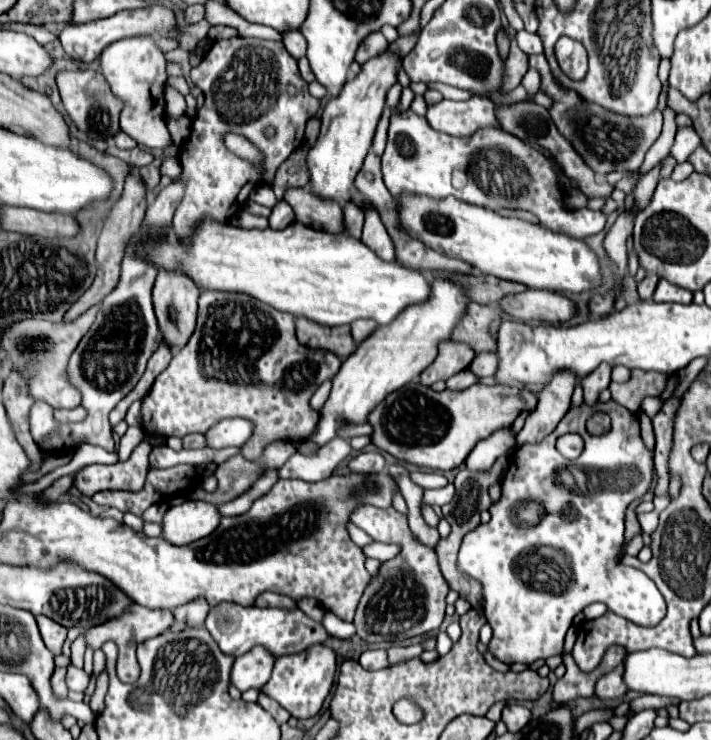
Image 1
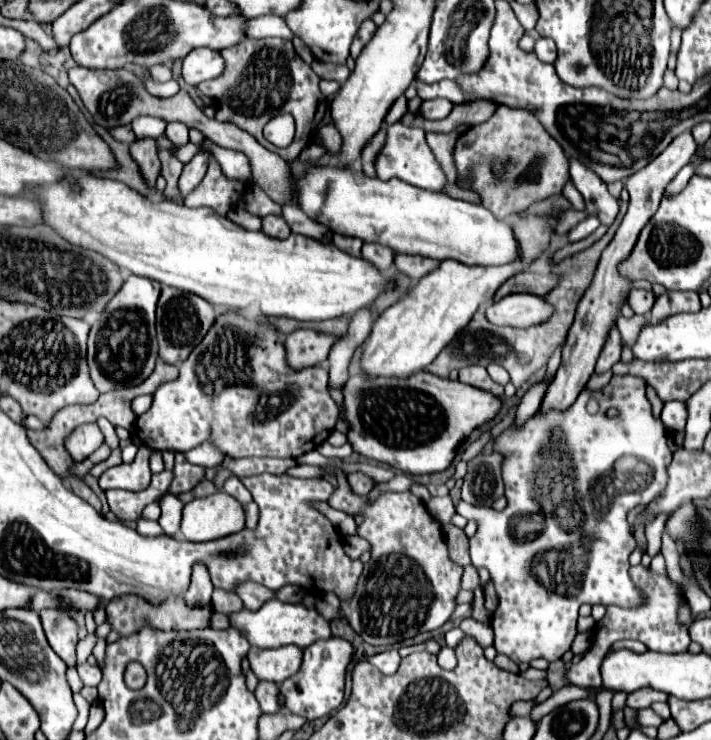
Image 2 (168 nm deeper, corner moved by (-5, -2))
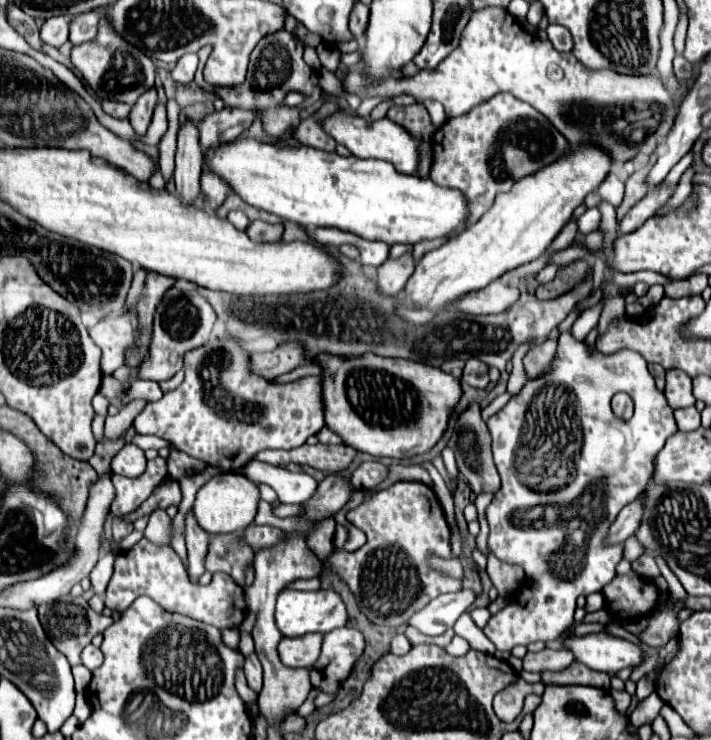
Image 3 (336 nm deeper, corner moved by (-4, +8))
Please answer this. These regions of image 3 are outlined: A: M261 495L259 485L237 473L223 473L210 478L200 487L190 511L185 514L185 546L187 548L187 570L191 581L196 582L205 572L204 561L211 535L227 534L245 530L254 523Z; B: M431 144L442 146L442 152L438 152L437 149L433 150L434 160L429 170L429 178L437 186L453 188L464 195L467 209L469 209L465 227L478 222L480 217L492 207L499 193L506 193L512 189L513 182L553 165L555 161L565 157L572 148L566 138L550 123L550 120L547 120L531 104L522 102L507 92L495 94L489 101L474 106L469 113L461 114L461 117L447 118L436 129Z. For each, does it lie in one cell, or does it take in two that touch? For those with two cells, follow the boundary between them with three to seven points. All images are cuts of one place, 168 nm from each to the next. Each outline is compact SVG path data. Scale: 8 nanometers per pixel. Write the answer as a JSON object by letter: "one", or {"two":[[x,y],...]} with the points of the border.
{"A":{"two":[[192,508],[195,520],[210,535]]},"B":"one"}

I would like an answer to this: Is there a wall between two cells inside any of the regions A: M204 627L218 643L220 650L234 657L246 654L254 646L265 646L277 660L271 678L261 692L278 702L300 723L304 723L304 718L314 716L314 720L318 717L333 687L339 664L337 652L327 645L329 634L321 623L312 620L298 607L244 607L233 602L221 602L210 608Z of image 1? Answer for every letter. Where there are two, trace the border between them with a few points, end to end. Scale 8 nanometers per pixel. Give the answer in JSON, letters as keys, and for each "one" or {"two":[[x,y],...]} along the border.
{"A":{"two":[[326,643],[314,643],[295,653],[286,653],[277,657]]}}

